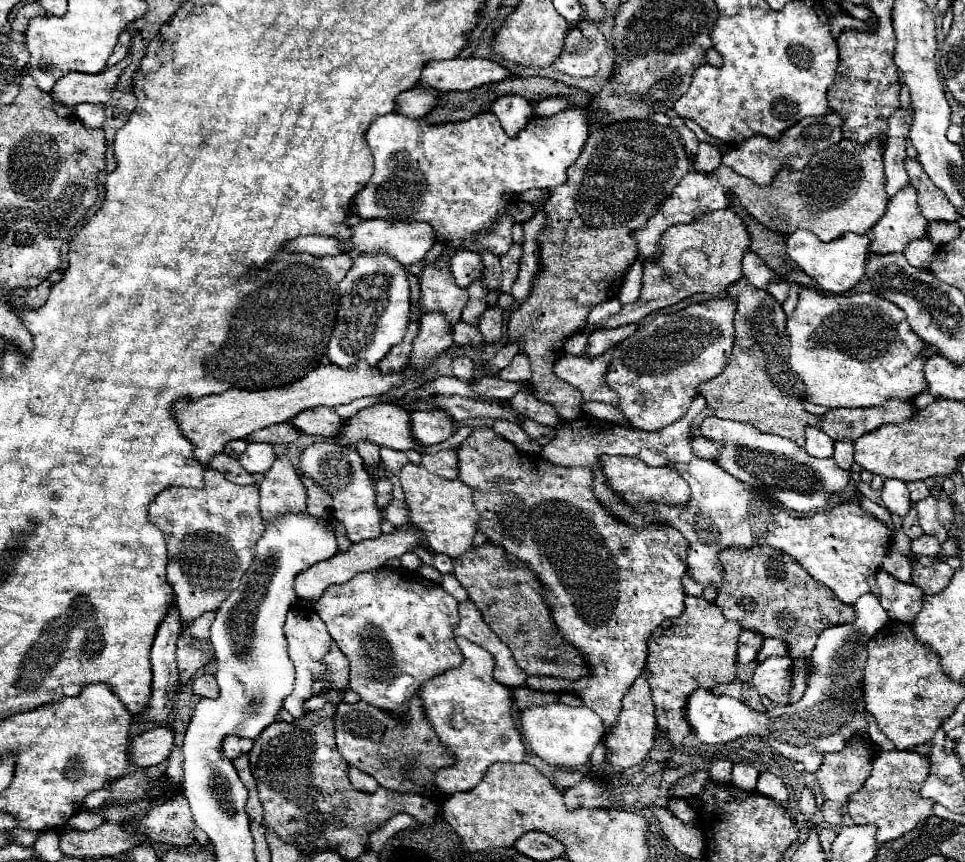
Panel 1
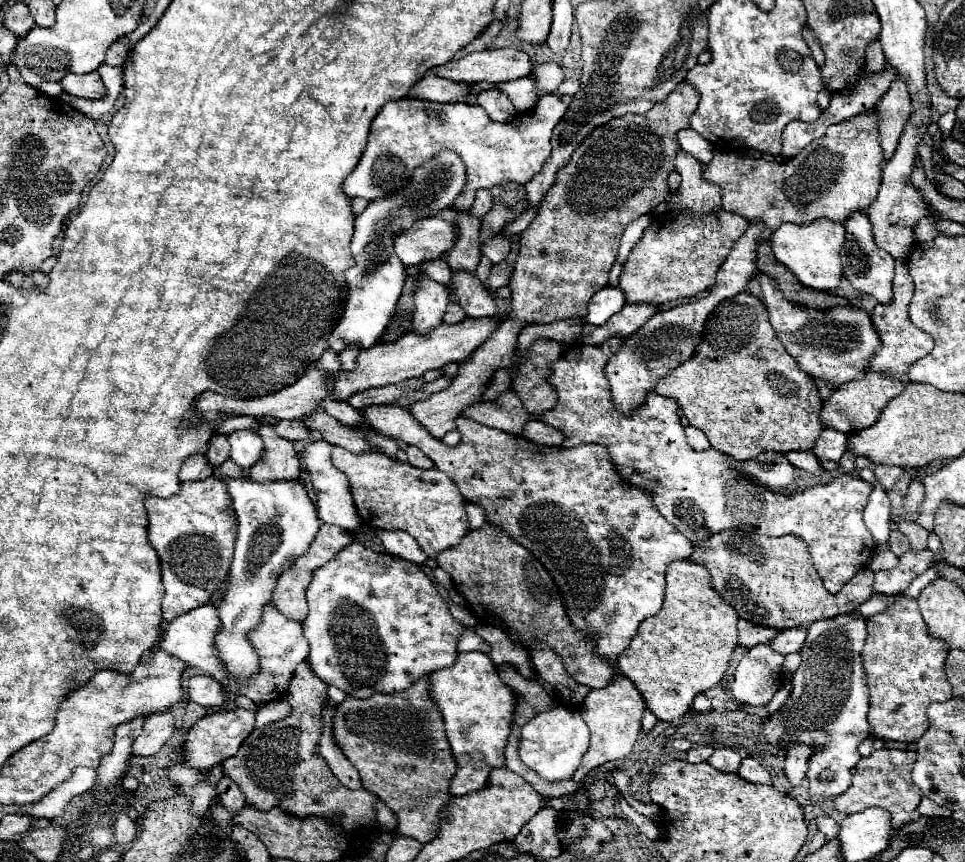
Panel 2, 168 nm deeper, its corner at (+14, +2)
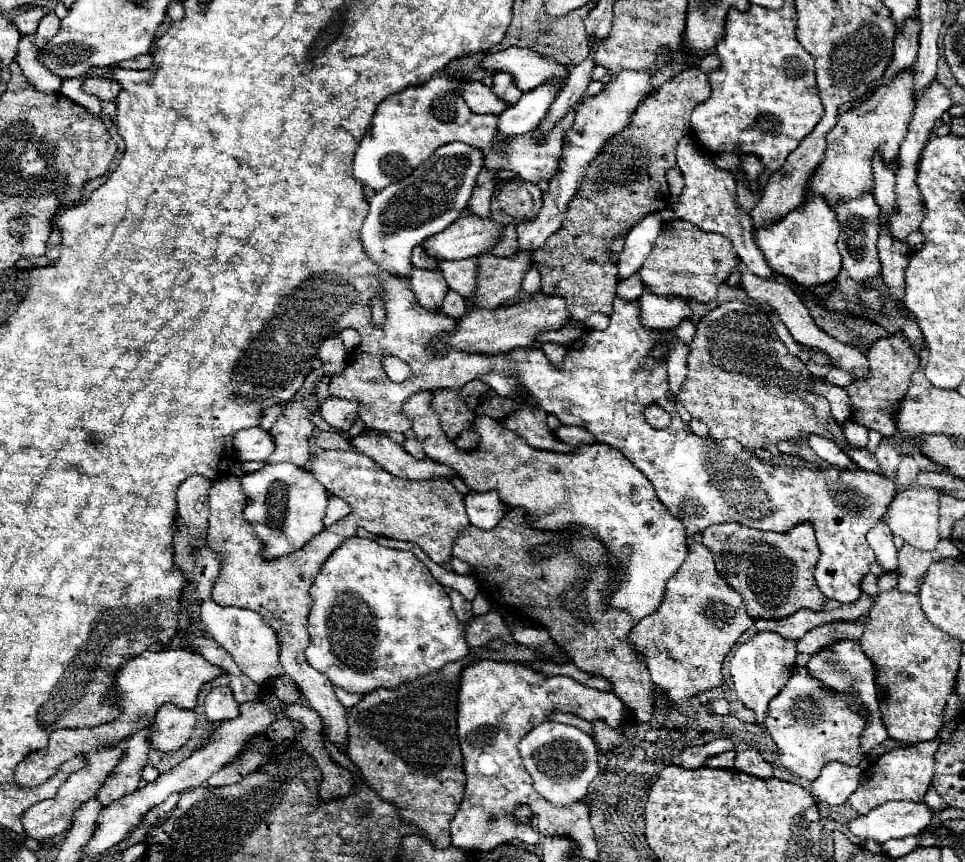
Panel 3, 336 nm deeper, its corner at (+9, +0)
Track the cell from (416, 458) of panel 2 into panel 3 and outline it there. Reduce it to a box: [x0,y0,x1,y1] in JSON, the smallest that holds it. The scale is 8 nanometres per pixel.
[404,438,426,458]

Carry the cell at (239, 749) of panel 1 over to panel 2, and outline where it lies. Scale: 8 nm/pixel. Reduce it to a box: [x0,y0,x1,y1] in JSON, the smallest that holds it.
[185,708,255,768]

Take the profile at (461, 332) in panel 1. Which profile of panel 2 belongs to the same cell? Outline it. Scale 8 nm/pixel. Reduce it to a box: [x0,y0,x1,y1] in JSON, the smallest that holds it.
[443,302,465,324]

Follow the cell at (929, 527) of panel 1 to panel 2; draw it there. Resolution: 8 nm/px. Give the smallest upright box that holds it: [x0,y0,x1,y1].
[897,520,929,550]

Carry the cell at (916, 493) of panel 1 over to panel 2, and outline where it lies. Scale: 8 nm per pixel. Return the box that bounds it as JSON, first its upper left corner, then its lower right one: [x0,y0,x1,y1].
[873,466,905,492]

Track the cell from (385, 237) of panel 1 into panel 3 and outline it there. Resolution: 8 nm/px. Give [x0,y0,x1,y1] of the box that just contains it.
[424,214,504,260]

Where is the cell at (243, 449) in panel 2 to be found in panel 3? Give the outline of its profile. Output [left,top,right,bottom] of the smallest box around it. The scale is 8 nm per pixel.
[234,426,274,460]

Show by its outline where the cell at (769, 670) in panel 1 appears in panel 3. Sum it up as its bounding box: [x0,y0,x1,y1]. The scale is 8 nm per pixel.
[730,632,796,724]

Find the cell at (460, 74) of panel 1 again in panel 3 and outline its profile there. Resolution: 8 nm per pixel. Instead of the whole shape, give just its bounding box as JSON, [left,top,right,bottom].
[482,46,568,92]

